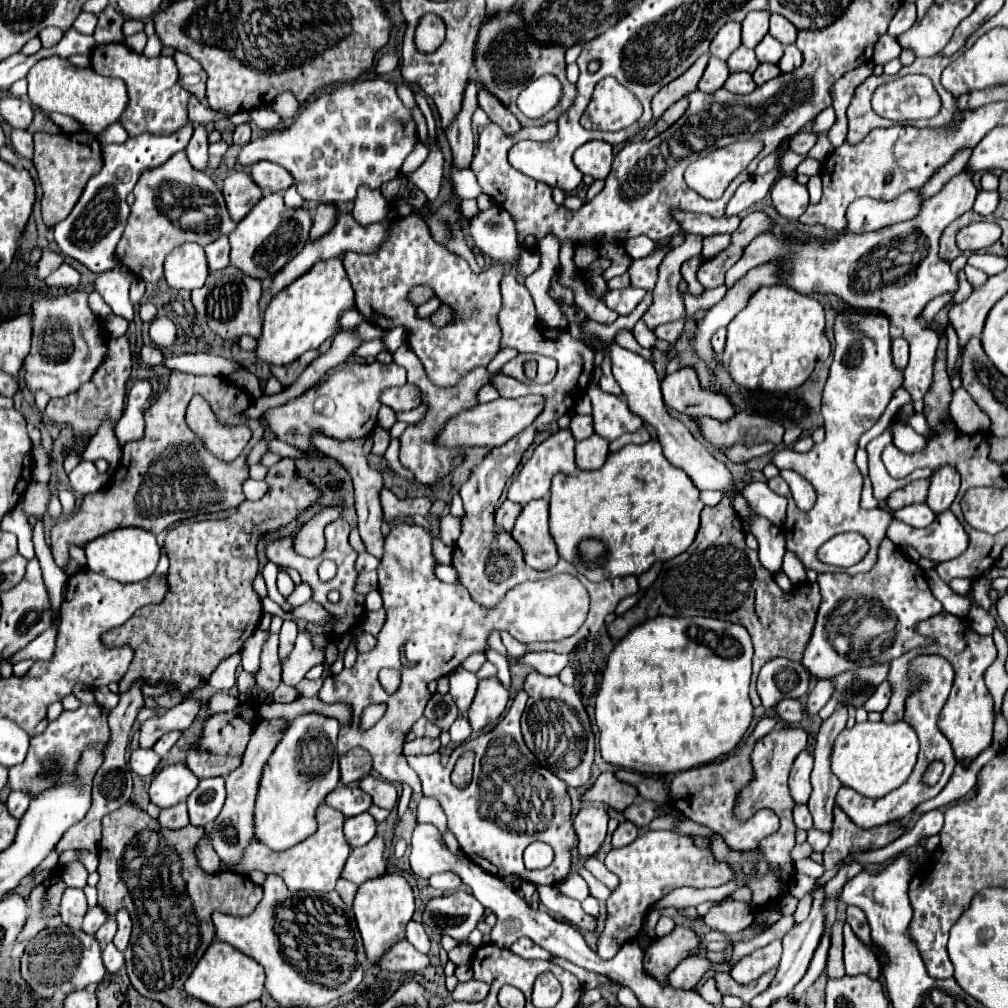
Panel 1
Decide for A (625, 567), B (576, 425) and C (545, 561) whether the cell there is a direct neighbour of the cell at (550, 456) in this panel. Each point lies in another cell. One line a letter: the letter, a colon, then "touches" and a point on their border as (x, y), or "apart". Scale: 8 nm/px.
A: touches (557, 474)
B: touches (572, 434)
C: touches (534, 499)

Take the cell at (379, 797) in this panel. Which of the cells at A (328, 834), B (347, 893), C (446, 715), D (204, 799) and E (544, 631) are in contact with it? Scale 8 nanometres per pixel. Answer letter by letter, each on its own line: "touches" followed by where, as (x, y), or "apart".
A: apart
B: apart
C: apart
D: apart
E: touches (385, 778)

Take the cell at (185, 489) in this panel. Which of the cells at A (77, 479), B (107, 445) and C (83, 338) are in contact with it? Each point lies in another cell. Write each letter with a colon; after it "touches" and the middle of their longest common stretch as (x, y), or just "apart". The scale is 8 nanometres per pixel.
A: touches (97, 490)
B: touches (120, 463)
C: apart

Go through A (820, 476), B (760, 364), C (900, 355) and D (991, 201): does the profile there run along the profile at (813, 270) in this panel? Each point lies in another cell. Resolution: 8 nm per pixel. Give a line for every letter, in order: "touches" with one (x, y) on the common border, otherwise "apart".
A: touches (870, 311)
B: touches (799, 292)
C: touches (908, 350)
D: touches (974, 199)

